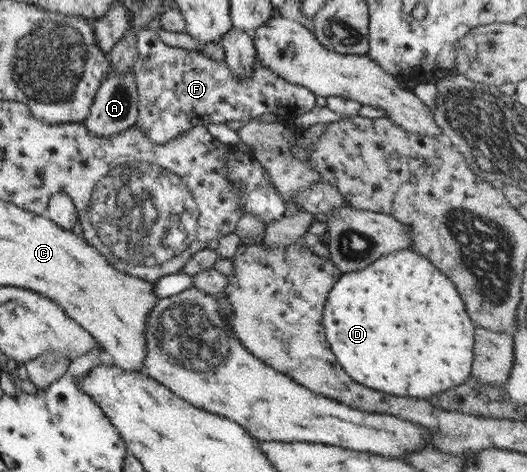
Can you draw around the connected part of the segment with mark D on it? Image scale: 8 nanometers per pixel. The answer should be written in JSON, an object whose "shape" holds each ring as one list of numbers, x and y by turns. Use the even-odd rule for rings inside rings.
{"shape":[[411,249,395,250,390,254,379,256,378,260,372,264,366,265,362,269,354,272,341,273,338,280,335,280,334,286,328,291,326,302,322,309,322,326,324,327,324,336,336,362,344,368,344,372,358,384,380,390,386,394,394,396,410,396,410,398,426,398,434,392,444,392,450,386,456,386,464,382,471,374,471,362,473,359,473,330,475,324,470,321,466,314,462,299,458,296,454,284,444,274,438,272,438,269,424,256,412,252]]}

